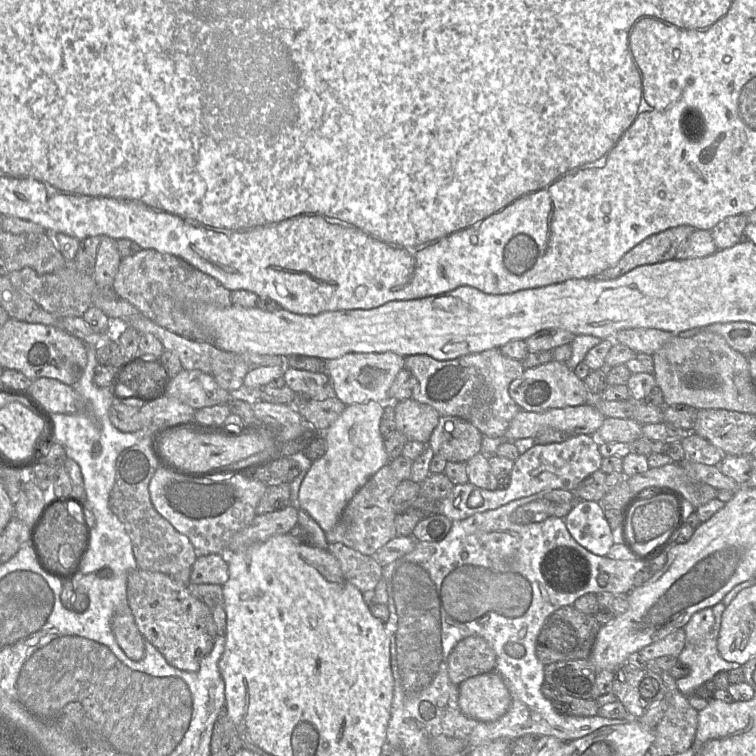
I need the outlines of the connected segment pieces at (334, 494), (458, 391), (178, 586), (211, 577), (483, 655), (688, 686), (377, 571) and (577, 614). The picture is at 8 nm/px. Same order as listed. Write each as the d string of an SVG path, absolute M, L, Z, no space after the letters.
M375 401L349 405L329 428L319 431L326 439L327 451L312 462L301 484L297 507L306 511L325 533L335 527L355 493L379 469L389 464L380 433L383 410L384 404Z
M492 348L440 361L426 354L405 357L405 369L413 375L412 399L435 408L441 416L455 416L472 423L483 436L504 436L510 422L521 410L509 394L509 385L520 377L525 367L522 361Z
M136 569L127 579L127 601L137 627L145 640L149 641L175 668L195 672L200 661L213 648L216 626L208 606L194 597L187 585L171 575Z
M207 554L197 557L191 567L190 583L223 585L229 578L226 554Z
M479 636L460 640L448 658L448 675L457 686L468 678L494 671L495 667L495 651Z
M712 630L706 638L698 644L686 645L680 653L678 659L680 663L686 664L690 668L690 673L678 679L677 688L685 696L689 697L705 682L719 672L729 672L740 666L737 663L724 660L717 649L718 630Z
M342 543L329 544L328 551L339 561L345 578L361 592L375 589L383 576L383 567L371 556Z
M573 605L564 606L545 621L536 642L536 656L545 666L570 660L589 659L602 626L593 615L578 611Z

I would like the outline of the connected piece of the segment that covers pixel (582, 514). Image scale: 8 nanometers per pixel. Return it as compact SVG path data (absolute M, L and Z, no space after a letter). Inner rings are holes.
M574 500L574 507L564 518L564 521L571 536L595 555L606 556L614 544L612 529L605 518L604 508L599 502Z

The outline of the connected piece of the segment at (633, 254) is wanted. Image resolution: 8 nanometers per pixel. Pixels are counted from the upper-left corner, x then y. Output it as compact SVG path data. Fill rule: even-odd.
M680 225L653 234L623 255L616 265L588 278L616 279L636 267L675 259L681 245L695 230L692 226Z

